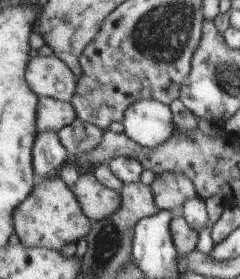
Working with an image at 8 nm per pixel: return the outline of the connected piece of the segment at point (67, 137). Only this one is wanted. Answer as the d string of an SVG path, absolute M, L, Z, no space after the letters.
M78 117L61 128L57 134L69 155L89 153L105 141L101 128Z

